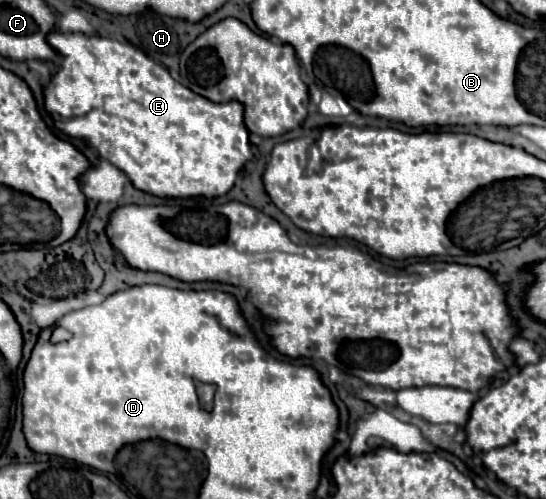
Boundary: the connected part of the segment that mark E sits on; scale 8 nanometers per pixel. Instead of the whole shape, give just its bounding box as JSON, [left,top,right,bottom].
[44,31,254,199]

